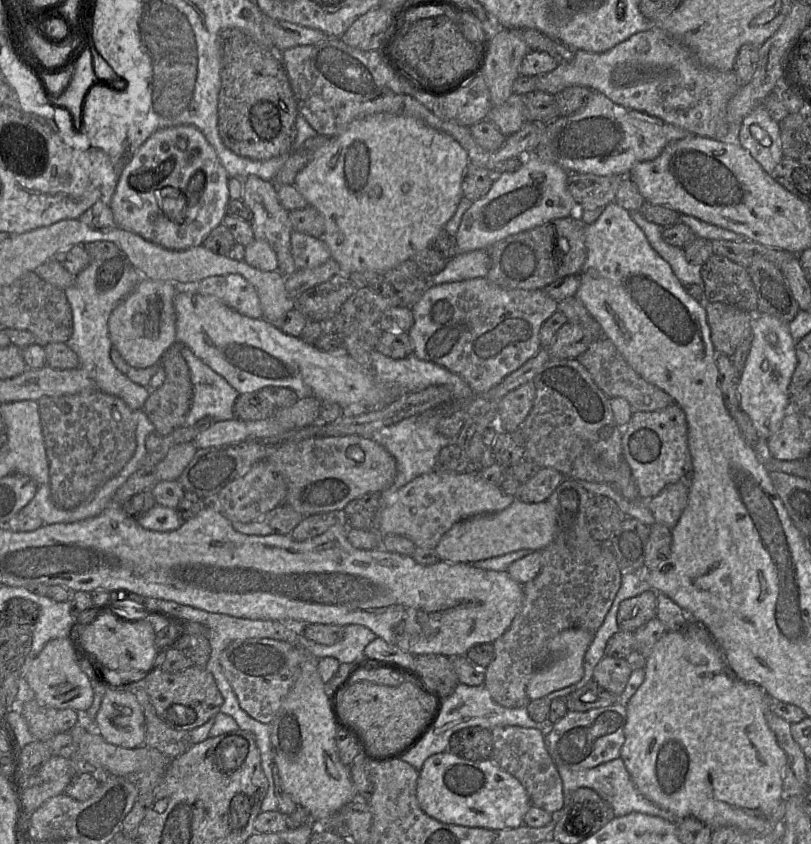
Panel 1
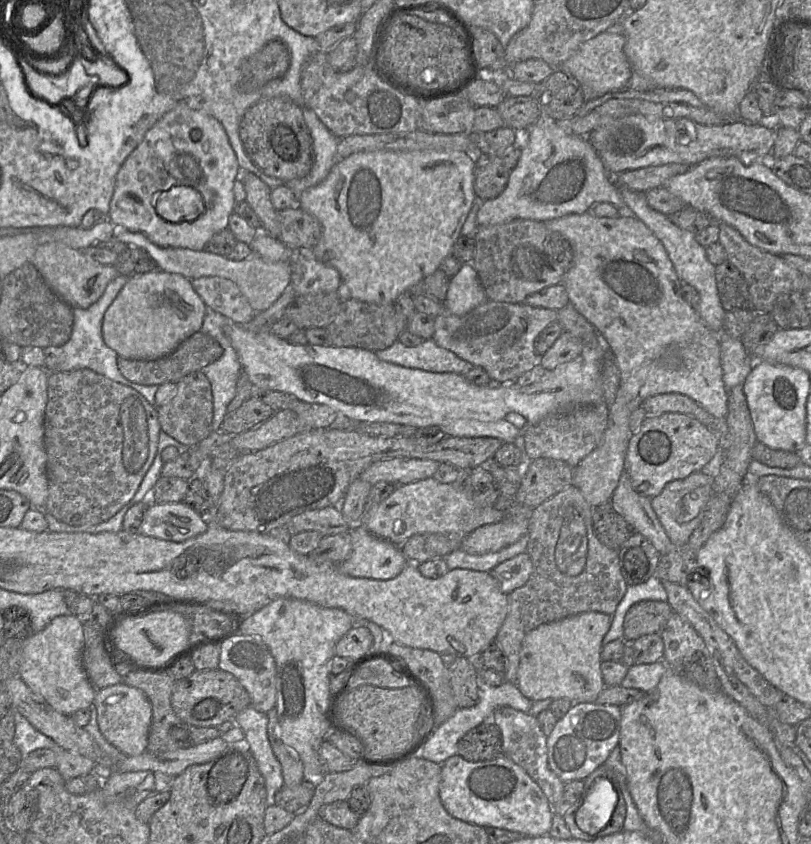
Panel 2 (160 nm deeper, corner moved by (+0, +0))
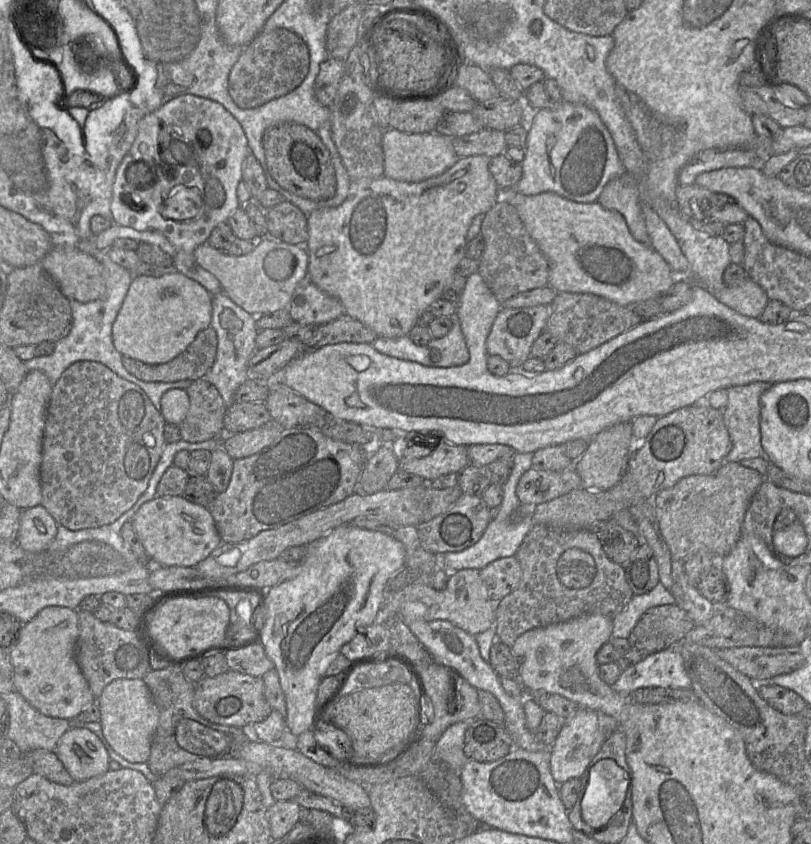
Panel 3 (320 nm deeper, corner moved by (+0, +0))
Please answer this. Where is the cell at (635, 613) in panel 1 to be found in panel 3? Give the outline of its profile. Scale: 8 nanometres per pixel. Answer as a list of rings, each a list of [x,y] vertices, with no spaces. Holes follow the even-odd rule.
[[[665,604],[646,610],[627,639],[631,648],[653,654],[676,648],[695,626],[677,604]]]

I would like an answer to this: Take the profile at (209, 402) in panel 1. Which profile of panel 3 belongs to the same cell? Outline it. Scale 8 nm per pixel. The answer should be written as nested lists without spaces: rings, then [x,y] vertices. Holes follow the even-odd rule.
[[[224,291],[212,295],[212,318],[210,327],[217,333],[217,356],[204,379],[213,384],[219,391],[226,407],[235,402],[235,393],[247,377],[248,360],[258,347],[255,343],[258,329],[256,317],[234,303]]]

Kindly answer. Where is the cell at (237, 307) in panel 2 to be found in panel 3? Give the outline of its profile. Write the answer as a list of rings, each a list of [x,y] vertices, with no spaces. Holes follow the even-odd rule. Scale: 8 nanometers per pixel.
[[[182,95],[168,101],[141,119],[136,138],[116,170],[110,204],[113,223],[133,228],[137,231],[156,231],[161,233],[175,247],[174,266],[178,272],[197,281],[211,295],[221,292],[222,285],[219,280],[198,265],[193,253],[198,246],[206,243],[212,230],[217,225],[226,222],[229,216],[241,207],[241,203],[237,197],[237,186],[242,180],[242,163],[249,153],[248,141],[240,123],[218,102],[196,95]]]

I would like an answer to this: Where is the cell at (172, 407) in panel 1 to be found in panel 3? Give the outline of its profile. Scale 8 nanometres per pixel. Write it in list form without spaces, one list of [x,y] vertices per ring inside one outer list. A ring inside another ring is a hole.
[[[199,378],[192,382],[186,392],[189,396],[190,405],[185,419],[178,425],[181,438],[188,442],[197,443],[221,435],[224,431],[223,418],[227,407],[218,389],[204,378]]]

